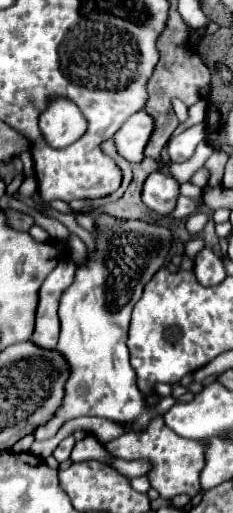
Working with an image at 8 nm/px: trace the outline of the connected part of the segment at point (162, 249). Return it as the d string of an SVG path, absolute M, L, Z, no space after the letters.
M98 215L94 219L96 223L96 249L86 257L84 263L78 265L74 273L72 285L62 293L60 297L60 341L58 341L58 351L68 359L72 367L72 375L66 383L66 397L62 403L62 409L48 421L44 427L38 427L34 437L36 441L44 441L54 437L64 425L64 421L80 417L80 415L94 415L94 417L106 417L110 421L116 421L120 425L128 425L128 429L142 429L146 423L150 423L152 417L164 415L174 403L178 403L176 397L162 397L162 401L150 409L146 407L146 397L140 393L136 387L136 373L130 365L128 357L128 347L126 347L126 335L128 335L128 325L130 325L130 313L136 301L142 297L144 285L152 279L152 275L166 263L166 257L172 247L172 231L164 225L158 223L148 223L148 221L138 221L138 219L118 219L112 215Z

